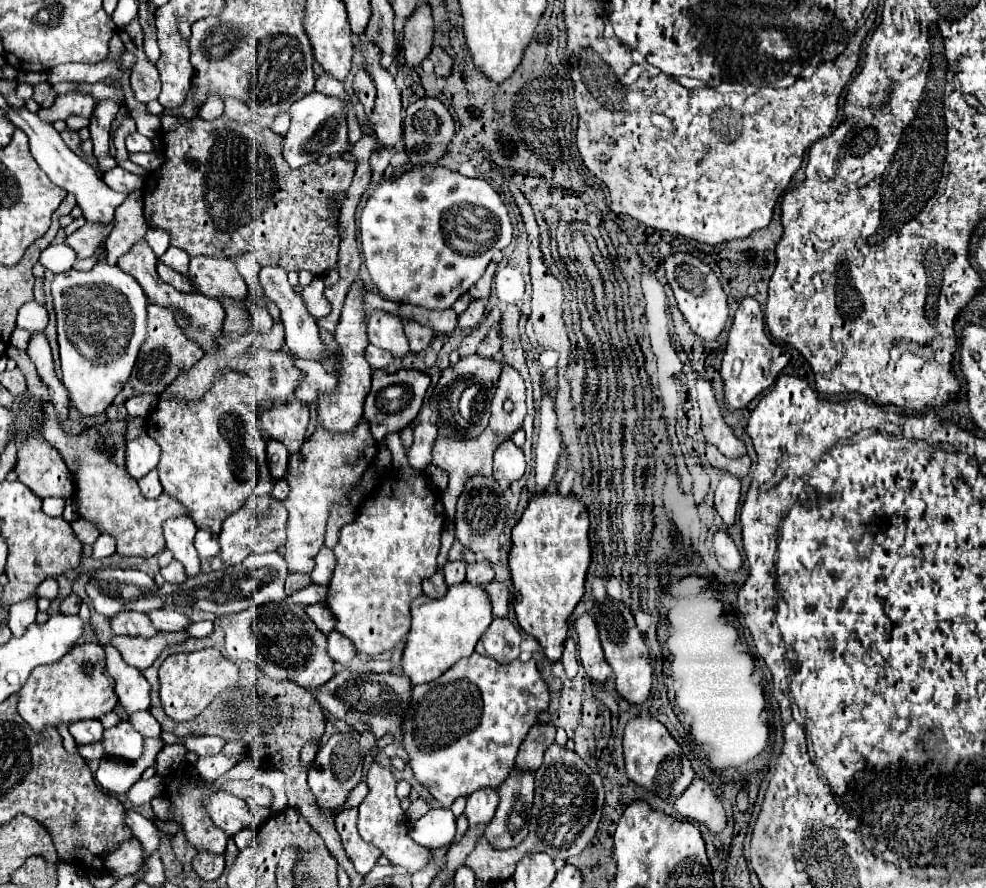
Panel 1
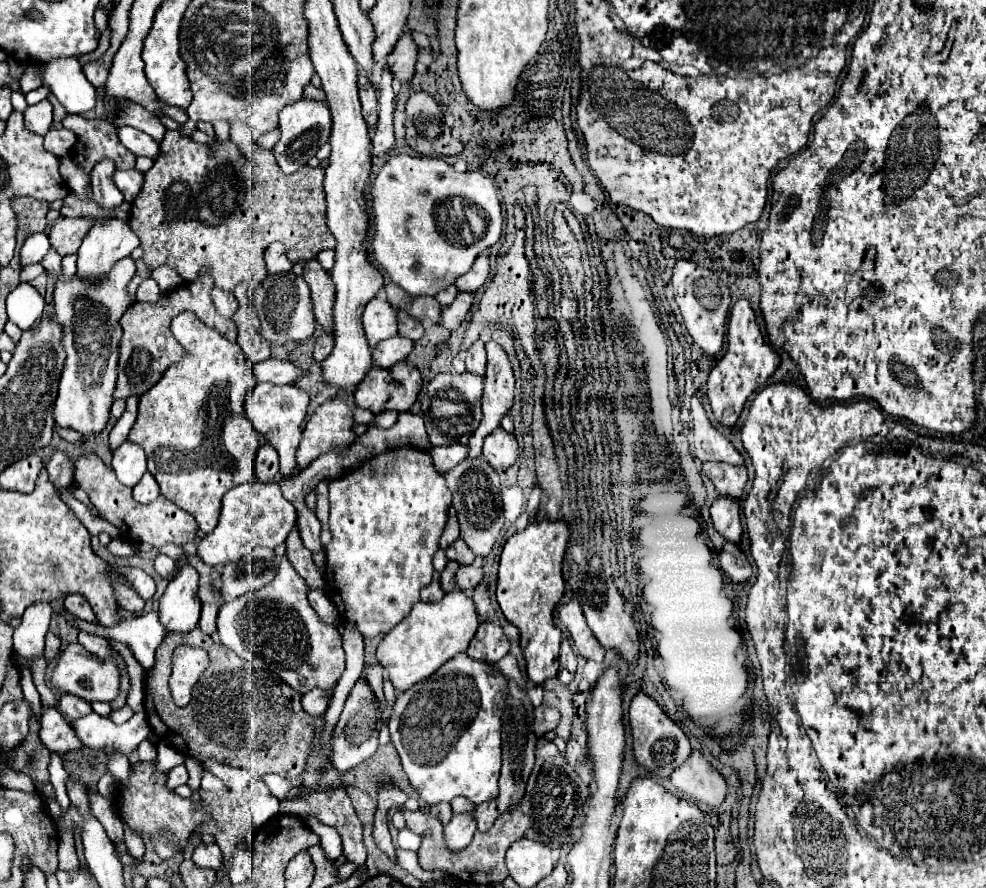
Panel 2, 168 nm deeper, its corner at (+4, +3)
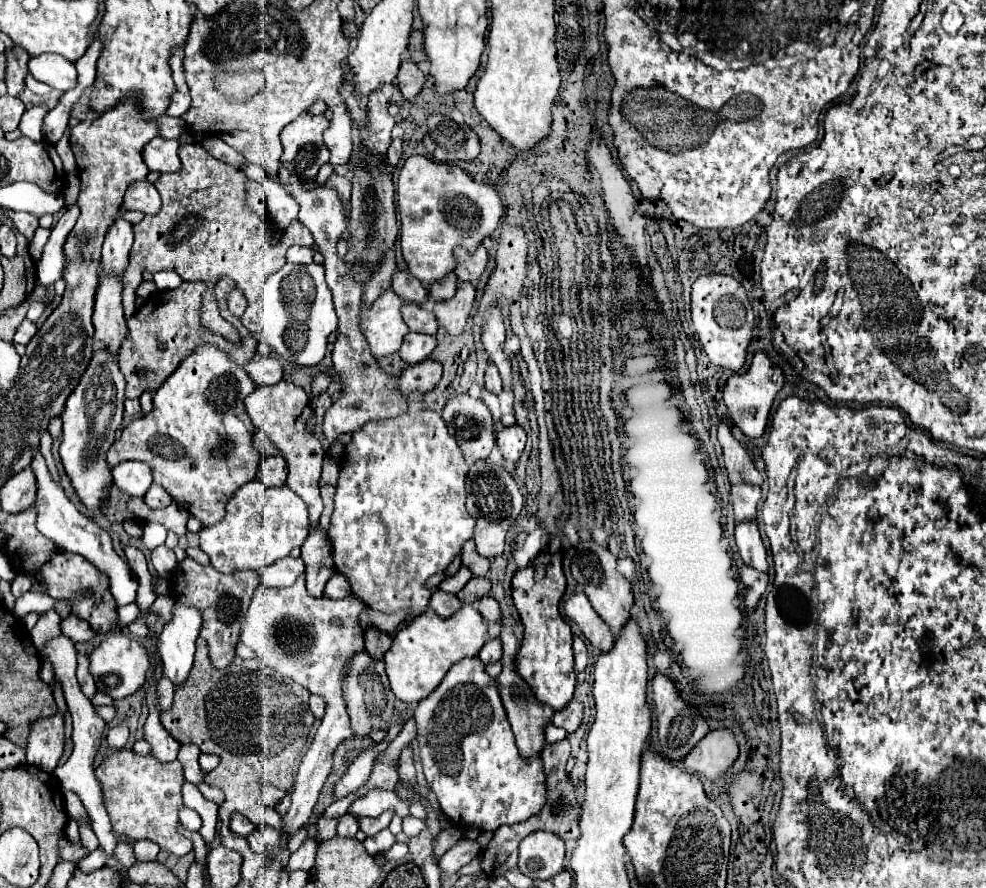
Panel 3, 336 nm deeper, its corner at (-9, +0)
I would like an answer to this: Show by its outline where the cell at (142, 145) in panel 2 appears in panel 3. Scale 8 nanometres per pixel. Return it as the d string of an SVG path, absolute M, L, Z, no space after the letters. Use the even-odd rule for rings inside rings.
M183 129L183 133L177 139L163 139L163 137L151 139L143 147L145 165L151 171L159 171L159 173L179 171L181 169L179 147L185 145L185 137L187 137L187 143L199 143L205 139L205 133L195 133L191 129Z

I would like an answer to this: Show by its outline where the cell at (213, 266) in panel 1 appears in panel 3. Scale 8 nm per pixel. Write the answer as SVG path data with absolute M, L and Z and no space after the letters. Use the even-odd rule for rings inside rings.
M221 277L213 287L213 295L217 299L221 317L225 317L229 323L235 323L235 329L239 331L241 345L237 347L225 337L213 335L213 331L201 325L203 293L207 291L205 283L181 283L181 287L173 291L157 291L147 299L147 303L141 309L133 313L133 317L127 321L129 333L119 349L119 367L127 381L127 391L125 391L127 399L139 399L139 395L145 391L157 391L165 383L165 379L179 367L179 363L193 353L193 349L199 343L213 343L223 347L231 355L231 359L235 359L241 365L245 365L253 357L253 353L257 351L257 341L241 325L241 321L229 313L225 303L225 293L231 289L231 285L235 285L235 281L231 281L229 277Z

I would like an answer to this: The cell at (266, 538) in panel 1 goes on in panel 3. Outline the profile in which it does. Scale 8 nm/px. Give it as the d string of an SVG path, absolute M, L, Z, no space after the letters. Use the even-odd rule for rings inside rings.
M249 481L245 487L241 487L231 501L227 503L227 515L221 523L213 525L213 527L203 527L199 531L199 539L201 539L201 551L205 551L211 559L211 565L221 571L221 573L235 573L235 571L243 571L243 569L259 569L265 567L269 563L273 563L275 559L281 559L285 555L289 555L295 547L301 547L305 537L309 533L309 515L307 515L307 507L301 501L301 497L297 497L287 485L281 487L263 487L261 481Z

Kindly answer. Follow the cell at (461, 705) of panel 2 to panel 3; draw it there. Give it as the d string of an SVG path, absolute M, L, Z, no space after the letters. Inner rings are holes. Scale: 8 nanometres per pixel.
M479 657L455 663L439 687L413 707L413 719L417 723L417 743L427 785L433 789L443 813L455 825L463 827L475 823L485 831L495 831L501 825L525 821L545 805L541 759L521 759L517 755L515 737L499 697L497 681L485 671L485 663L481 663Z

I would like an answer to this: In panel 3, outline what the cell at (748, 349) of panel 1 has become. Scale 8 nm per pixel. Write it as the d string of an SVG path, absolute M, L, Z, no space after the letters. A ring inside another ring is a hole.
M755 351L753 361L749 365L749 369L741 375L733 375L727 379L725 387L723 387L723 399L725 405L729 409L729 415L733 419L733 423L747 435L747 437L759 437L763 435L765 427L767 427L767 417L773 405L775 395L781 391L785 383L783 371L781 367L777 367L765 351Z

